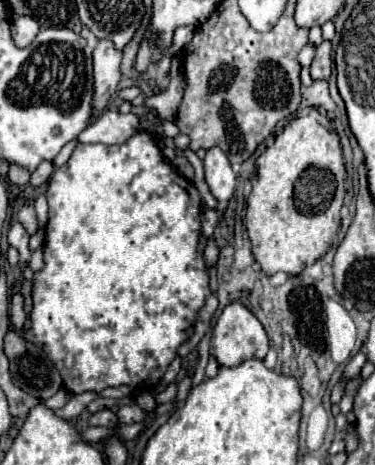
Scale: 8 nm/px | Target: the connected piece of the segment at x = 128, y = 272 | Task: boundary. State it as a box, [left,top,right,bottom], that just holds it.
[22,130,210,394]

